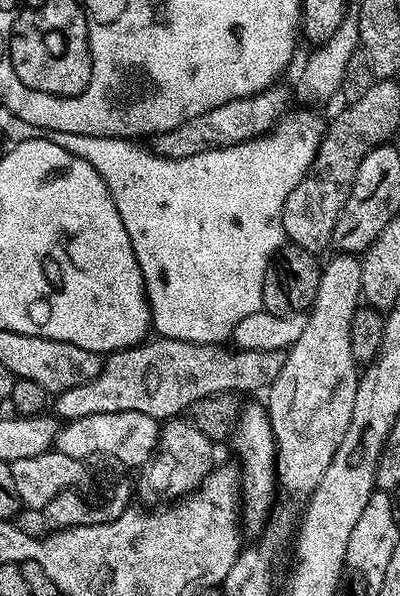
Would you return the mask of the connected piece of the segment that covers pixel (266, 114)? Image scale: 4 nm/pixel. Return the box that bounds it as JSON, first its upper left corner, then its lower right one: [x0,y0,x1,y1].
[150,85,290,160]

